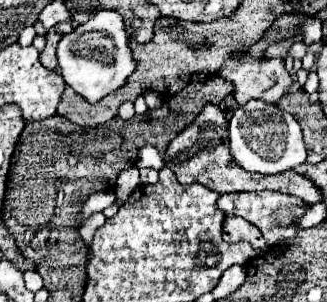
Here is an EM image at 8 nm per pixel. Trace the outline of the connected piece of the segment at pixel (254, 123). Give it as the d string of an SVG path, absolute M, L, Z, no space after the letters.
M258 99L248 101L232 113L228 121L228 141L234 161L238 161L238 165L250 173L278 175L306 161L306 147L298 121L276 105Z

